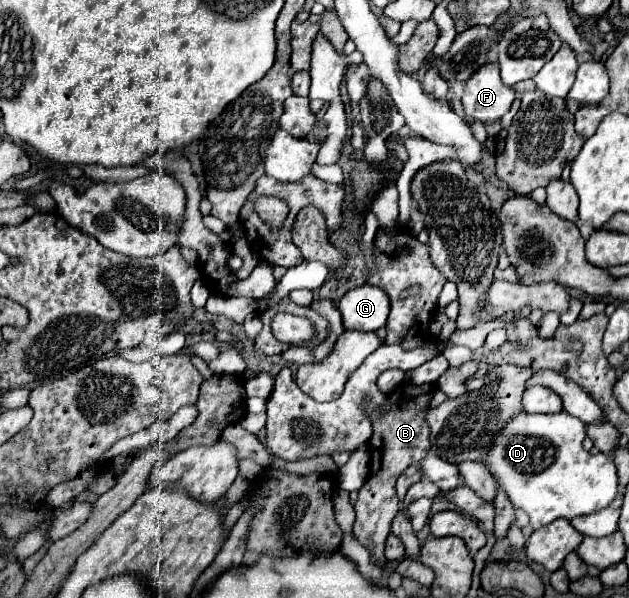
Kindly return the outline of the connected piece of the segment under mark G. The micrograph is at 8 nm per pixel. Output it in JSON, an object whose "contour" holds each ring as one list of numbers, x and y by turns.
{"contour":[[363,284,341,298,339,312,347,330,375,332,387,322,389,296,377,286]]}

